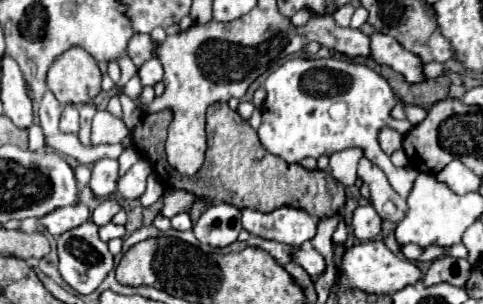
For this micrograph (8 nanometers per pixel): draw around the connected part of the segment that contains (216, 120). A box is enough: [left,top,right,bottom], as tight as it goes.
[132,103,344,219]

